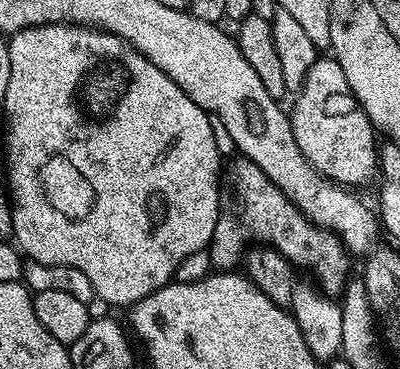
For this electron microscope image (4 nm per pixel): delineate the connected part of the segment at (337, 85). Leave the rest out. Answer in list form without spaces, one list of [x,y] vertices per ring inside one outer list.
[[[324,56],[316,60],[314,67],[310,67],[300,92],[295,94],[293,101],[296,102],[293,103],[292,109],[290,108],[292,134],[298,143],[298,151],[306,155],[306,159],[315,167],[317,173],[345,187],[364,185],[378,173],[378,134],[373,129],[366,111],[352,93],[350,83],[346,83],[346,74],[343,73],[342,67],[331,56]]]

